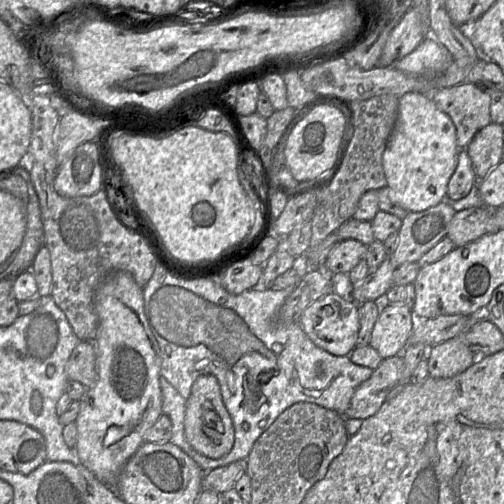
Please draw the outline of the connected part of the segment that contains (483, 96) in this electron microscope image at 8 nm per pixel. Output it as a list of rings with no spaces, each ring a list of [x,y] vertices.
[[[461,83],[429,96],[453,121],[459,149],[466,149],[475,134],[492,122],[490,93],[475,84]]]

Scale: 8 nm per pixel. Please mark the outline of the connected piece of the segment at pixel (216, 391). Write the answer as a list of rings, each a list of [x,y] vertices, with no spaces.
[[[211,374],[197,377],[186,399],[184,435],[187,442],[200,454],[218,459],[227,455],[234,444],[234,425],[224,405],[220,385]]]

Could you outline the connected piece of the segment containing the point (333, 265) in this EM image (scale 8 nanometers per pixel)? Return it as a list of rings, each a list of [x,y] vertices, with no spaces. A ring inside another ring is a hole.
[[[342,240],[329,252],[325,265],[334,274],[349,273],[361,259],[365,259],[366,247],[366,245],[358,240]]]

